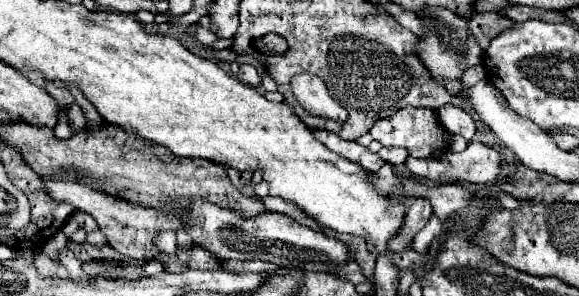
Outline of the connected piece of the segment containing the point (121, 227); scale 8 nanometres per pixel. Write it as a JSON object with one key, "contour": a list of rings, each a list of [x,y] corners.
{"contour":[[[42,178],[42,180],[46,184],[46,192],[50,194],[52,200],[66,202],[66,204],[74,206],[76,210],[90,214],[98,222],[100,232],[106,236],[108,244],[116,252],[120,252],[122,256],[126,256],[130,260],[150,260],[158,254],[158,250],[152,244],[152,238],[156,232],[184,228],[184,222],[178,216],[170,216],[170,214],[164,214],[156,208],[144,208],[144,206],[138,206],[138,204],[132,204],[132,202],[126,202],[120,198],[112,198],[112,196],[98,192],[86,184],[62,182],[62,180],[52,180],[52,178]]]}

